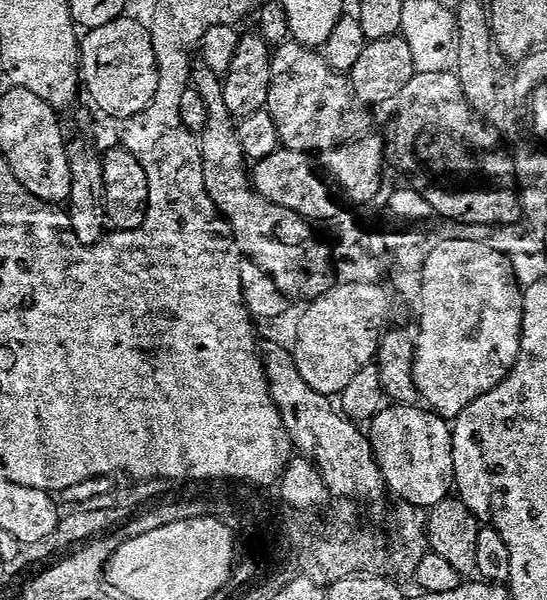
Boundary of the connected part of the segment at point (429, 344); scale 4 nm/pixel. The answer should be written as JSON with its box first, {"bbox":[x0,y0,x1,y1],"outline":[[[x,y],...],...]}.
{"bbox":[412,239,523,419],"outline":[[[449,239],[438,244],[424,261],[418,278],[418,333],[413,334],[412,375],[419,398],[439,417],[452,419],[472,399],[492,391],[516,363],[522,334],[523,286],[518,284],[504,254],[469,239]]]}

